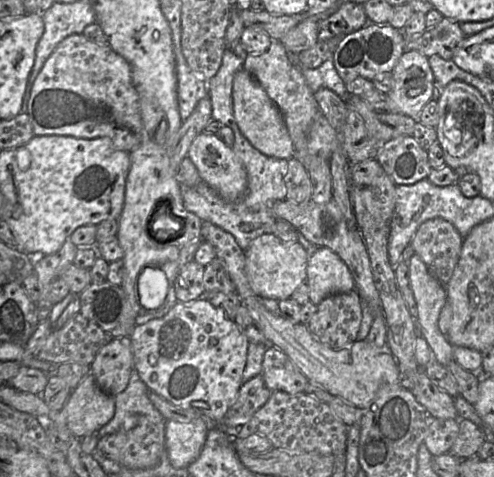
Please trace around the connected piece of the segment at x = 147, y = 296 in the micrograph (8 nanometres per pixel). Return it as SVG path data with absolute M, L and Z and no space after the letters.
M146 266L138 277L138 296L141 305L147 309L157 309L168 291L165 273L158 266Z

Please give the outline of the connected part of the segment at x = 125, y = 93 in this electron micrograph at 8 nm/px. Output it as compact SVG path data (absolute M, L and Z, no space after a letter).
M82 33L66 37L47 59L33 83L27 114L35 136L105 137L128 153L142 139L140 98L130 64L109 44L94 43Z

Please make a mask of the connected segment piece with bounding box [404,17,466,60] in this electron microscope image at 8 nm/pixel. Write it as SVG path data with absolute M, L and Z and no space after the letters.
M444 17L438 25L426 29L420 36L405 37L404 47L406 51L416 50L427 57L439 55L450 60L465 38L460 23Z

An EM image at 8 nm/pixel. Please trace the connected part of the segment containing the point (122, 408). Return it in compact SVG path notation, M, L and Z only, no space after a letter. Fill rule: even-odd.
M133 370L128 386L121 393L114 396L115 412L113 418L95 434L98 439L120 430L134 428L141 416L153 422L167 421L149 398L149 388Z

